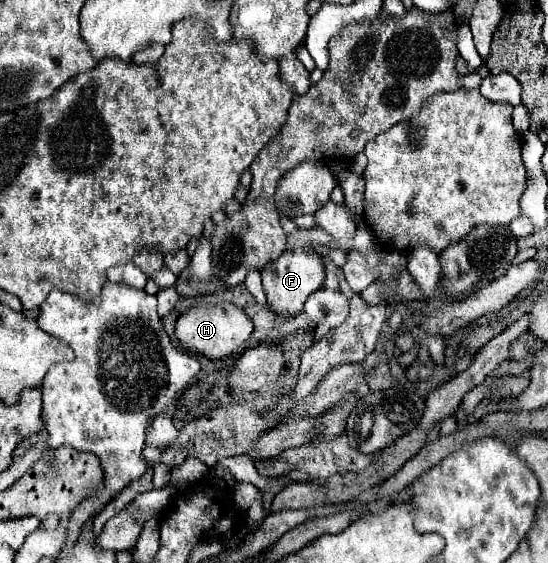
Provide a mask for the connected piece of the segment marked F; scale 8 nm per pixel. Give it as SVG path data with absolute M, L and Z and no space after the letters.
M312 249L284 251L274 259L266 269L262 269L262 287L268 299L268 305L278 315L296 315L302 311L304 301L324 285L326 269L322 257Z

